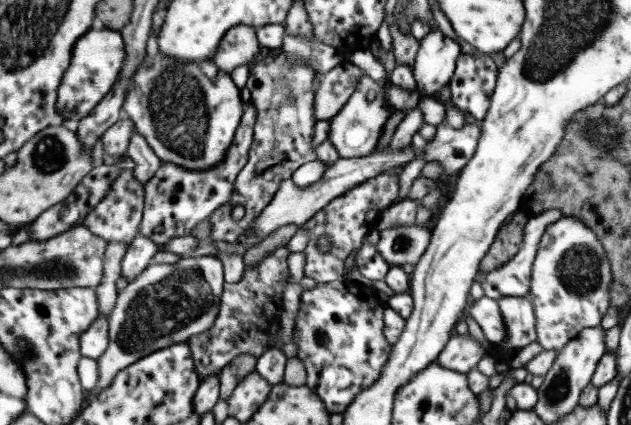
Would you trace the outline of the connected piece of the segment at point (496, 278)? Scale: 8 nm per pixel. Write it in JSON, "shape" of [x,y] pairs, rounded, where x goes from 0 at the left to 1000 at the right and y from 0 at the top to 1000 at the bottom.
{"shape":[[[870,492],[856,508],[835,513],[835,529],[832,529],[830,544],[830,574],[826,579],[824,593],[811,612],[807,612],[803,621],[792,624],[792,631],[788,631],[786,638],[765,640],[761,633],[761,640],[756,645],[756,661],[767,682],[767,696],[788,708],[802,696],[838,699],[845,621],[854,591],[854,574],[861,567],[862,544],[870,536],[870,529],[883,525],[886,515],[891,515],[891,508],[889,494]]]}

